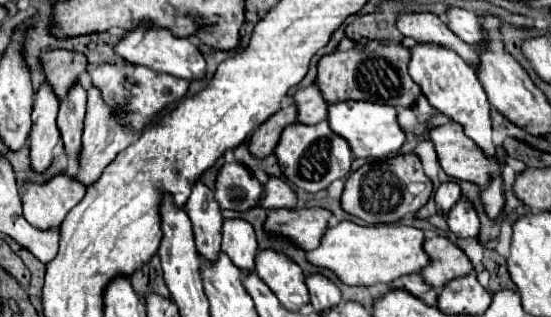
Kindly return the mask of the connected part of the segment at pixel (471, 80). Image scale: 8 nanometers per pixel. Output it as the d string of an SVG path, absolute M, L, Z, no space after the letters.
M418 42L412 48L410 76L422 88L424 96L438 112L462 124L466 136L472 138L486 154L496 154L496 146L492 142L492 126L490 126L490 102L486 100L486 92L480 80L476 78L474 70L454 50L444 50L444 46L438 48Z

